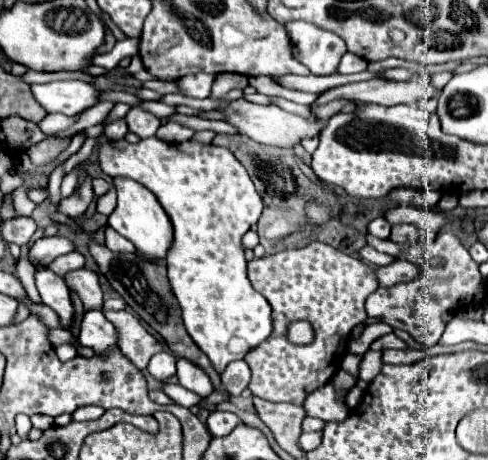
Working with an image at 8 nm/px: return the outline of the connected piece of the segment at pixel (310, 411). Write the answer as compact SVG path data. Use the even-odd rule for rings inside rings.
M335 383L323 385L323 389L317 389L305 401L305 413L323 421L343 421L343 417L347 417L347 411L349 407L341 399Z

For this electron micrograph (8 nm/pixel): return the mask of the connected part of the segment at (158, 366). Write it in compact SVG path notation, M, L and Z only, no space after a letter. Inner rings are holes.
M161 351L161 353L157 353L155 357L151 357L147 371L149 371L155 379L163 381L163 379L167 379L167 377L171 377L171 375L175 373L175 363L177 363L175 355L171 355L171 353L167 353L167 351Z

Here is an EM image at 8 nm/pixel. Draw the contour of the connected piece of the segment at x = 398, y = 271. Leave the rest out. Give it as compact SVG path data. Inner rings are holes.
M395 259L391 265L377 269L379 273L379 283L381 285L395 285L395 283L403 283L403 281L411 281L417 279L421 273L419 263L411 263L405 259Z

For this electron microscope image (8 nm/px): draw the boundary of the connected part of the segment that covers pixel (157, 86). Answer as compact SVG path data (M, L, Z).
M157 79L143 81L143 87L145 89L153 89L157 93L161 93L161 95L165 95L165 93L177 93L177 87L173 83L165 83L165 81L157 81Z

